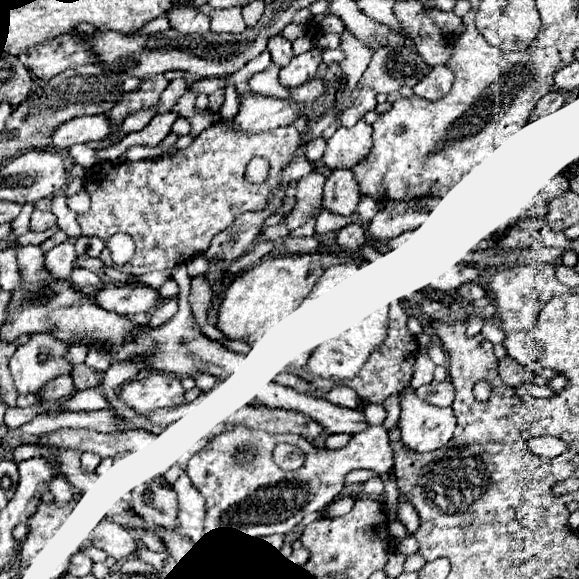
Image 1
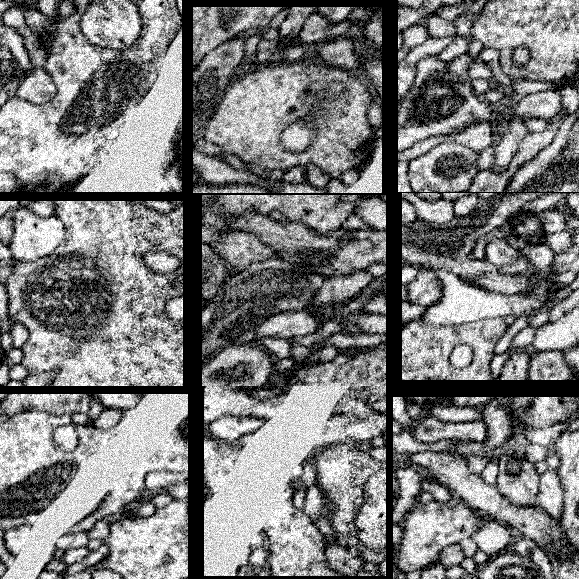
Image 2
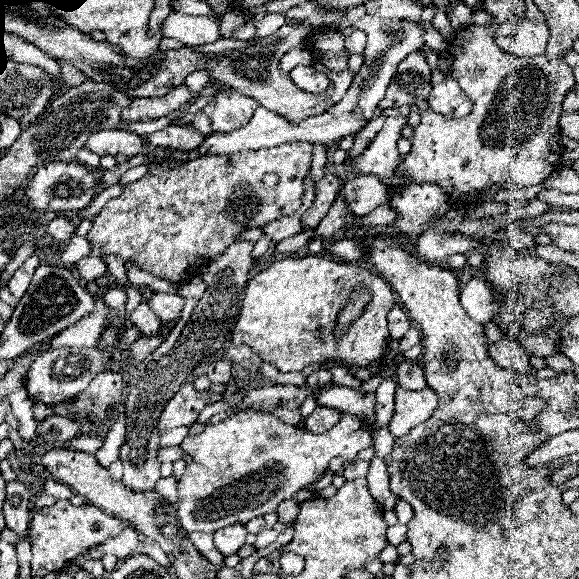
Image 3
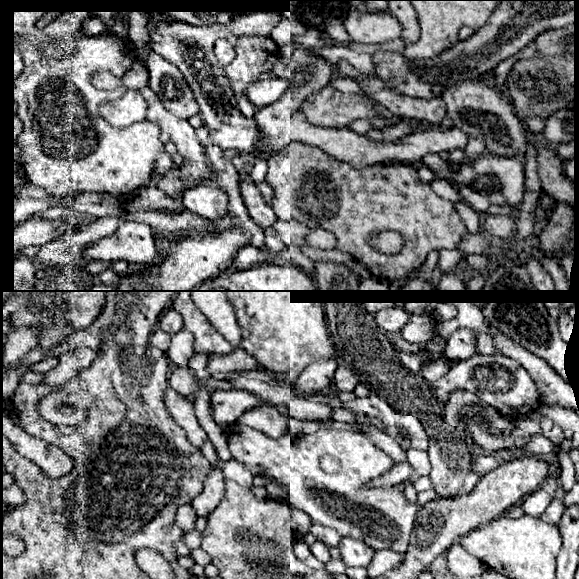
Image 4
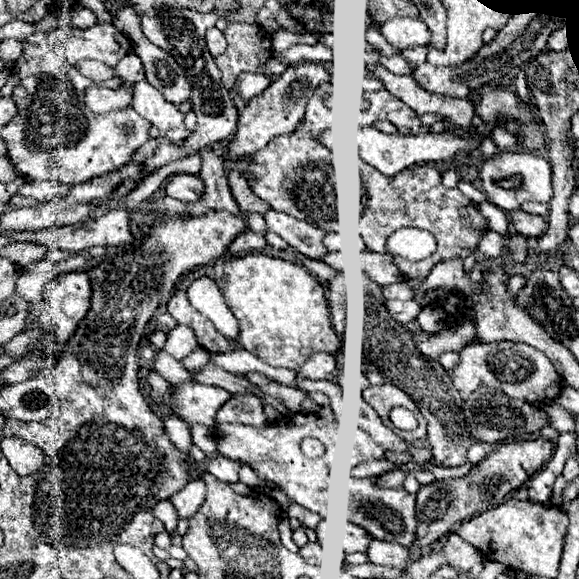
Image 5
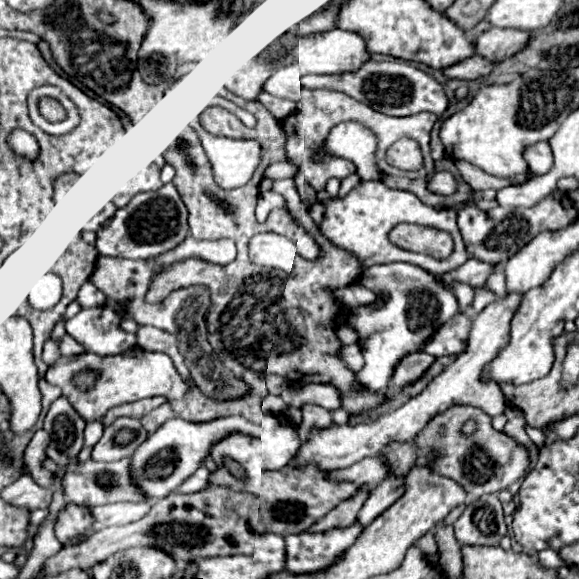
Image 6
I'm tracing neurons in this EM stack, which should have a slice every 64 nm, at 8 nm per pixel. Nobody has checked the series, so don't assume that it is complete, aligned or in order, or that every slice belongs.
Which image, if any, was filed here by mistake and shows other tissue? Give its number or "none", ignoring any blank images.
6

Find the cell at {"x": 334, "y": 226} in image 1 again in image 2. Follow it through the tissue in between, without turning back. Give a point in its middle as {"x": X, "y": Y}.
{"x": 315, "y": 28}

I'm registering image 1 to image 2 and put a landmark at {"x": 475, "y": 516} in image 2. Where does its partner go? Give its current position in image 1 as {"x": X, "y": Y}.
{"x": 109, "y": 527}

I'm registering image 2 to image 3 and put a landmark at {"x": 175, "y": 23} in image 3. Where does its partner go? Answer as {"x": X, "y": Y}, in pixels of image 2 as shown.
{"x": 360, "y": 206}

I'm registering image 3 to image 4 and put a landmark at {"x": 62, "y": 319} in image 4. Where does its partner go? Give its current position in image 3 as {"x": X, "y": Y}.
{"x": 508, "y": 319}

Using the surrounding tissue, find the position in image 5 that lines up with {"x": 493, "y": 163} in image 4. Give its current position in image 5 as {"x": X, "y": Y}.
{"x": 523, "y": 165}

